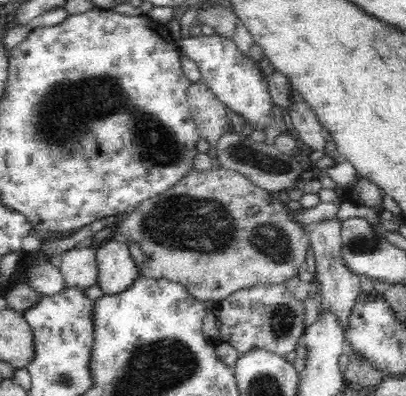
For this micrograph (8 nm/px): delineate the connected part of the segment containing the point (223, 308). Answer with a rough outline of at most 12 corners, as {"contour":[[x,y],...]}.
{"contour":[[285,284],[218,304],[220,341],[285,357],[306,329]]}

